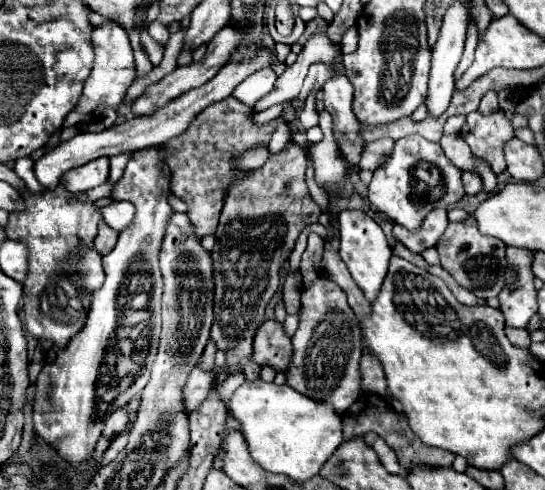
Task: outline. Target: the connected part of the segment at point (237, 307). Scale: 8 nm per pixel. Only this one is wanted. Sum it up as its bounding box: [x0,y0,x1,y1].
[211,142,321,380]

